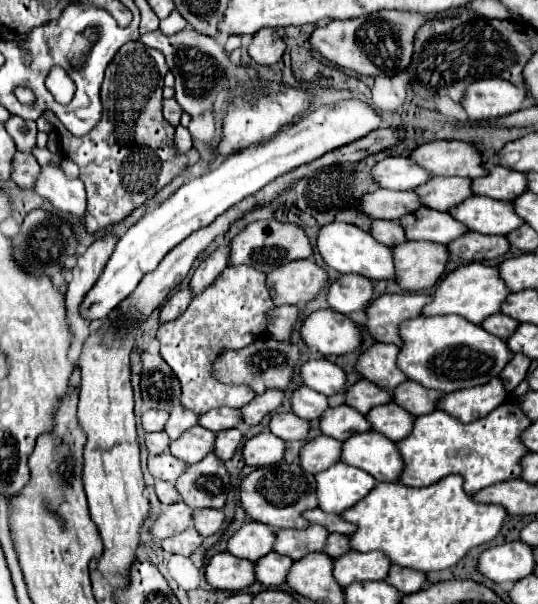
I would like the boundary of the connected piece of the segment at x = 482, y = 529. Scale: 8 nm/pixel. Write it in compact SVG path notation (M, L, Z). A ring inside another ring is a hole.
M452 474L426 488L408 488L396 482L376 484L352 510L340 514L356 524L356 534L350 536L352 550L380 550L392 564L420 572L444 570L458 564L470 548L494 540L506 518L502 506L474 502L462 490L462 482L462 476Z

